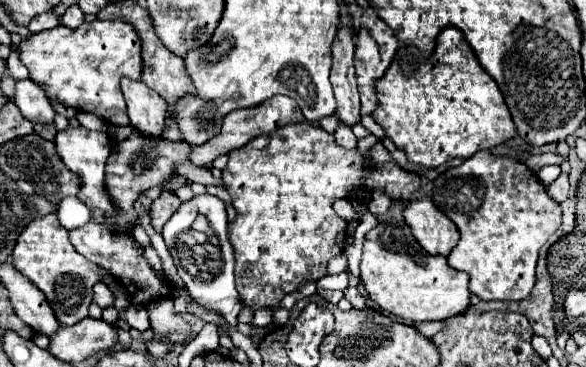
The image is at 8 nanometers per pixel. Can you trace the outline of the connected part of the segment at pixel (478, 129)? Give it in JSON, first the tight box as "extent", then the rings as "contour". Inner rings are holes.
{"extent":[372,26,516,168],"contour":[[[448,26],[440,32],[434,54],[430,56],[428,62],[422,60],[412,64],[416,56],[420,56],[420,52],[414,46],[402,46],[396,52],[388,72],[382,76],[382,80],[376,82],[380,106],[372,114],[372,118],[384,128],[386,136],[396,144],[396,148],[406,152],[410,162],[420,164],[424,168],[438,168],[440,164],[452,158],[466,160],[478,150],[494,148],[516,136],[516,126],[512,122],[510,110],[504,102],[504,96],[498,84],[494,82],[492,76],[488,76],[486,70],[482,70],[478,58],[474,56],[472,48],[468,46],[468,42],[464,40],[464,34],[458,28]]]}

